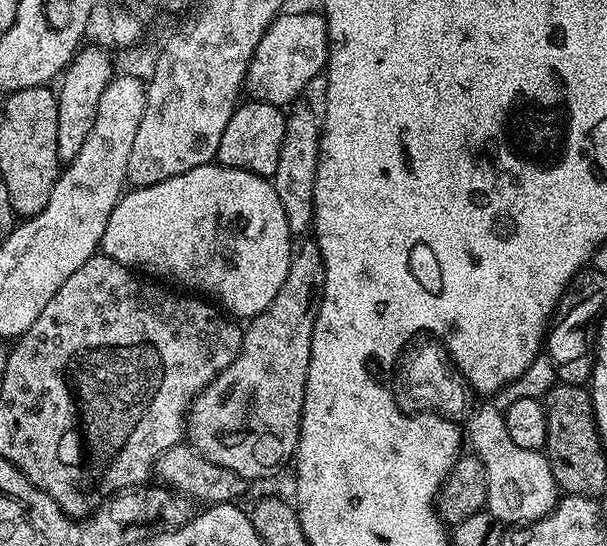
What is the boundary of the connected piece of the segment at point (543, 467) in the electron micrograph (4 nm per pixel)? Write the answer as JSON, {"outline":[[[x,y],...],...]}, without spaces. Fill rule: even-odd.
{"outline":[[[490,402],[481,403],[474,410],[472,423],[466,428],[466,440],[472,443],[471,451],[480,457],[486,470],[486,486],[488,487],[488,503],[486,510],[493,518],[504,526],[520,526],[525,522],[535,522],[548,515],[558,503],[558,485],[552,473],[552,464],[543,451],[535,448],[518,446],[510,438],[506,430],[506,422],[501,409],[494,407]]]}

